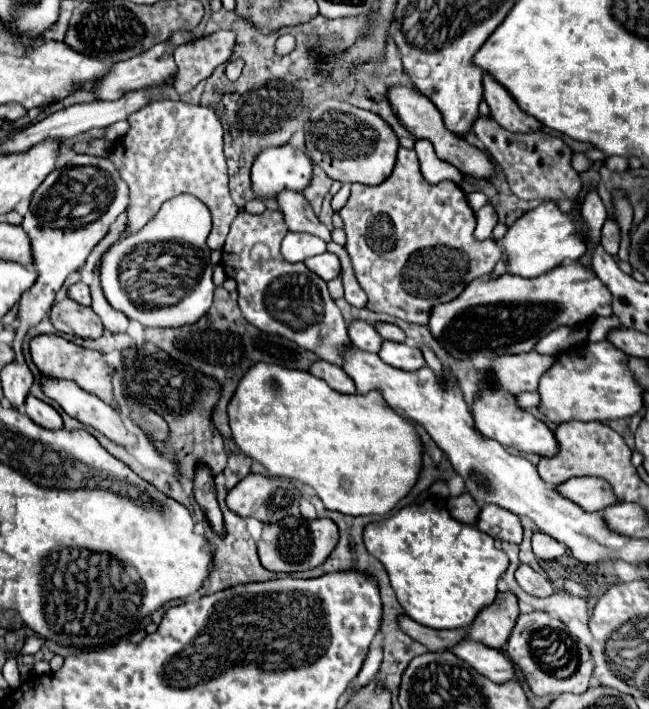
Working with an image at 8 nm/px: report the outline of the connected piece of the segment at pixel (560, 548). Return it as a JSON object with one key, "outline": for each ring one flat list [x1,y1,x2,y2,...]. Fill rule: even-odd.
{"outline":[[536,531,536,533,532,535,532,549,534,549,536,557,542,559,542,561,558,559,558,557,562,557,564,551,566,551,564,543,556,541,554,537,550,537,550,535,542,533,542,531]]}

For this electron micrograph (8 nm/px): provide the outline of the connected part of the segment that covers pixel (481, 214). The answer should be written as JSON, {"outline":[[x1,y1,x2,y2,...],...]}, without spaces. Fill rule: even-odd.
{"outline":[[488,203,484,205,478,213,476,213,476,219,478,219,478,227,476,227,476,239,488,239,492,235,492,229,496,227,498,223,498,215,496,215,496,209]]}

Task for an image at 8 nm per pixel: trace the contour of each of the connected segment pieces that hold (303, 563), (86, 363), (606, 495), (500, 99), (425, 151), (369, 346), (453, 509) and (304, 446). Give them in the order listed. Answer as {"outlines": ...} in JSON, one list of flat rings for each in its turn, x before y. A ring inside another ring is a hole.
{"outlines":[[[284,517,280,523,274,525,264,525,262,531,262,539,258,541,258,555,262,565,268,571,274,573,298,573,298,571,306,571,306,569,314,569,318,565,322,565,328,555,334,551,338,543,338,527,334,521,330,519,314,519,314,521,306,521,304,517]],[[38,335,30,341,30,353,32,353,32,361,34,365,40,369,40,373,48,379,68,379,74,381,78,387,82,387,84,391,100,397,104,403,112,405,114,409,118,409,118,401,114,399,112,393,112,373,114,367,110,363,104,361,104,355,100,351,90,351,84,349,72,341,66,341,60,335]],[[600,477,568,479,566,483,560,483,556,487,556,491,562,497,570,499,572,503,576,503,578,507,582,507,584,511,590,511,590,513,616,503,616,499,612,499,612,489]],[[484,73,484,99,490,107,490,115,508,131,536,131,540,129,540,123,520,111,520,105,514,101,514,97,506,91,506,87,500,87,500,83]],[[416,139,414,151,418,153,420,169,422,169,422,175,424,175,424,179,426,179,428,183,436,185,436,183,440,183,440,181,444,181,444,179,450,179,450,181,456,181,458,185,462,185,462,183,466,181,464,175,462,175,454,165,450,165,450,163,446,163,446,161,442,161,442,159,436,157,434,147,432,147,430,141,426,141,426,139]],[[354,319,348,323,348,335,350,335,350,341,362,349,362,351,370,351,370,353,378,353,380,351,380,343,382,343,382,337,376,333,376,329,362,321,362,319]],[[462,493,458,497,450,497,446,505,448,505,448,511,454,519,460,519,462,523,468,523,468,525,474,525,476,515,480,513,478,503,468,493]],[[256,363,238,381,228,403,234,443,250,459,266,467,272,477,288,477,310,485,326,509,346,515,386,515,408,495,420,471,422,445,416,429,396,415,380,393,344,395,332,391,322,379,308,371,288,369,272,363]]]}

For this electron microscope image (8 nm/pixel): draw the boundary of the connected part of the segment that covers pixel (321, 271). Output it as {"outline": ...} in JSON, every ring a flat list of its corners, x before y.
{"outline":[[322,253,322,255,316,255,316,257,308,257,306,261,306,267,312,269,318,277,322,277,324,281,332,281,334,277,340,275,340,261,334,253]]}

